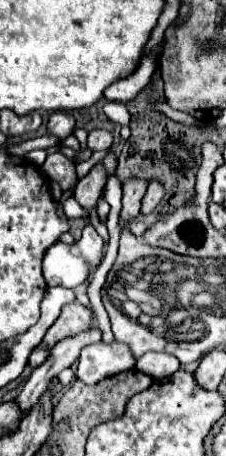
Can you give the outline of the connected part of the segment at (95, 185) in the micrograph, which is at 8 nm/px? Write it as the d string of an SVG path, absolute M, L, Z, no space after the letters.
M95 165L89 175L85 175L83 179L79 179L77 189L75 189L75 199L79 205L85 207L95 207L97 199L101 195L101 187L105 185L105 171L101 165Z

